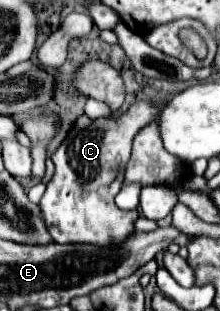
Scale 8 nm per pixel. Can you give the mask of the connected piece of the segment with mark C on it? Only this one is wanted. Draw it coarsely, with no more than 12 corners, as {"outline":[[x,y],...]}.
{"outline":[[159,108],[81,116],[39,202],[59,244],[121,244],[133,136]]}

